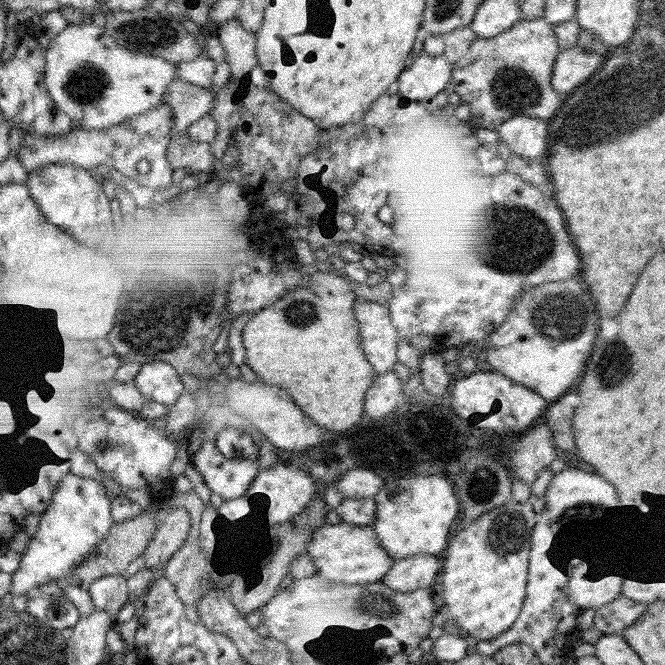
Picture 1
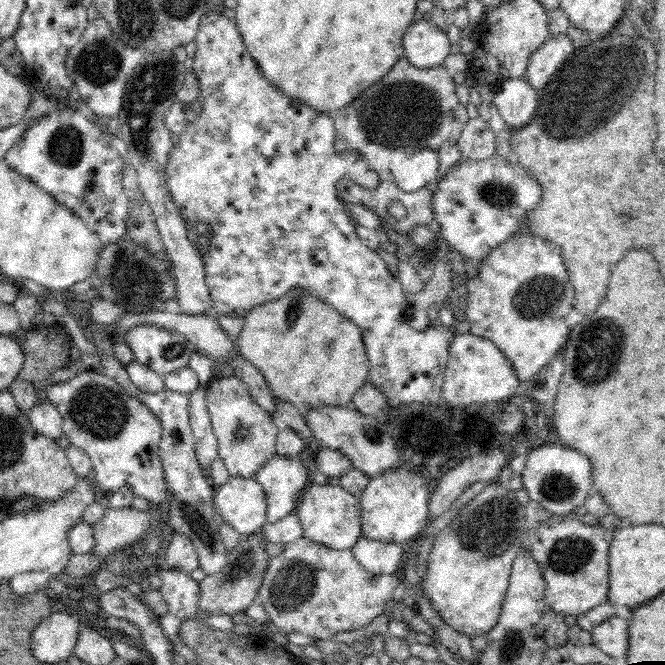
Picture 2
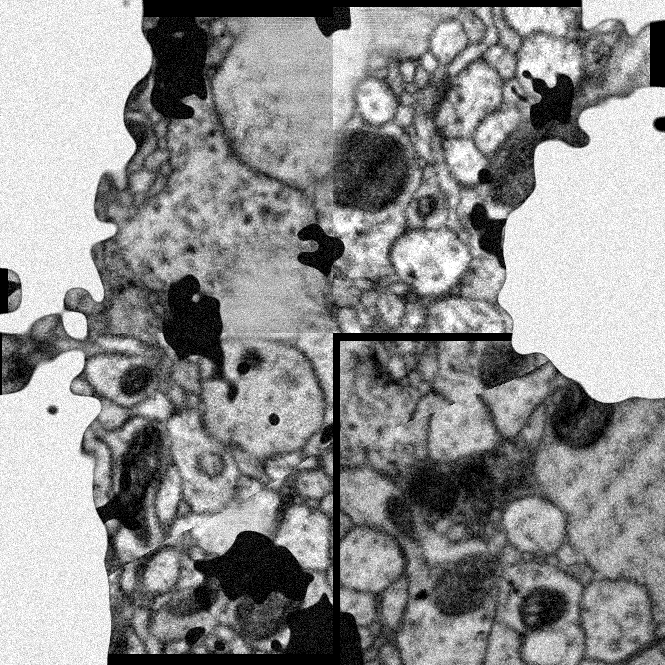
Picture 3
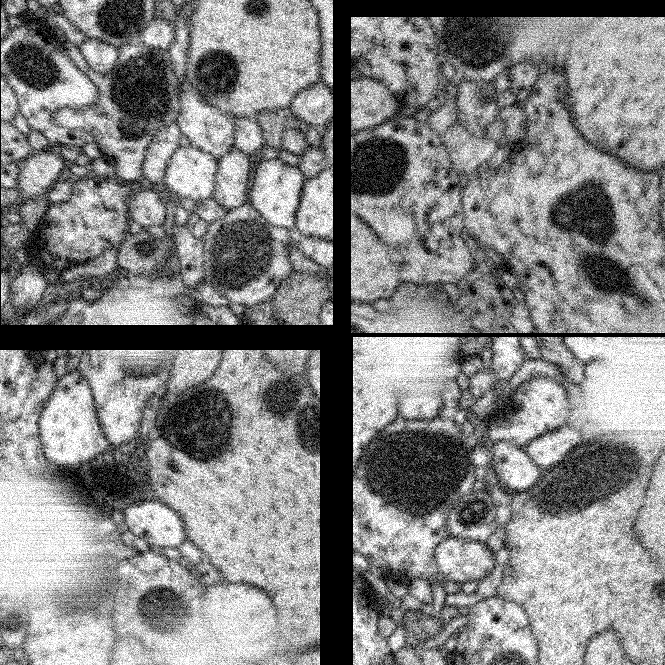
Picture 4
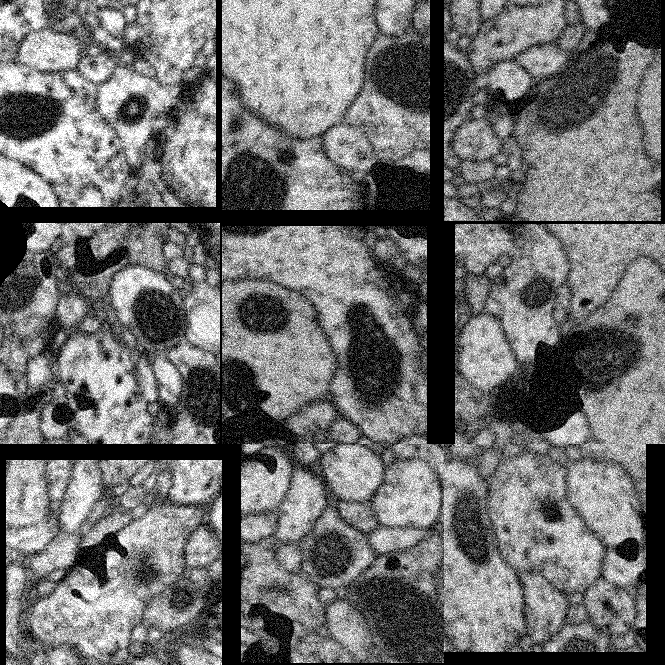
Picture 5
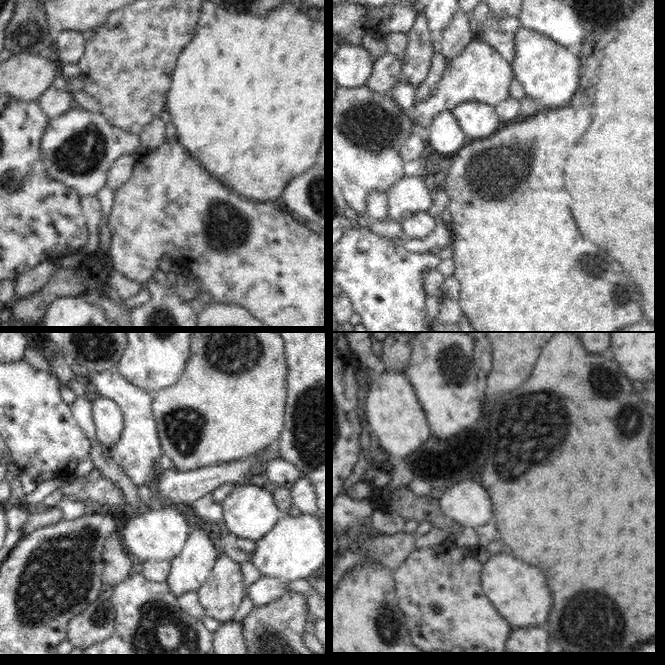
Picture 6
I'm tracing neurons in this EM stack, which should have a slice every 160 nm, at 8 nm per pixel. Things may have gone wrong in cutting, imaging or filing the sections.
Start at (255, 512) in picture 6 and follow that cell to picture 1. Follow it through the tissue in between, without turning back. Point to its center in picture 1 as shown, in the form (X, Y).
(348, 554)

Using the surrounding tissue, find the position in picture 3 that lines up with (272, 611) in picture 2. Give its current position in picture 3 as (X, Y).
(252, 629)

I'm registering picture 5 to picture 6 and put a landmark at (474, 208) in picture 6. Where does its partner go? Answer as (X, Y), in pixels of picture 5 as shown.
(529, 150)

